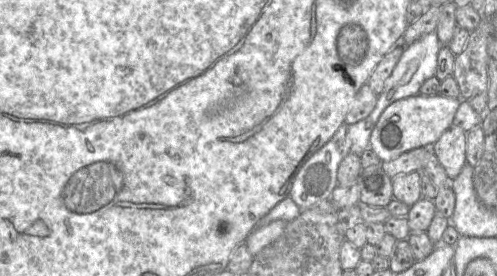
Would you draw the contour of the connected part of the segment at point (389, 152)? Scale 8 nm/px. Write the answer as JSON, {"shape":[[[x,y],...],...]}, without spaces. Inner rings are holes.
{"shape":[[[420,93],[397,100],[380,115],[370,137],[370,148],[382,162],[391,161],[401,154],[420,147],[432,147],[441,135],[453,125],[462,98],[441,95],[424,96]]]}

